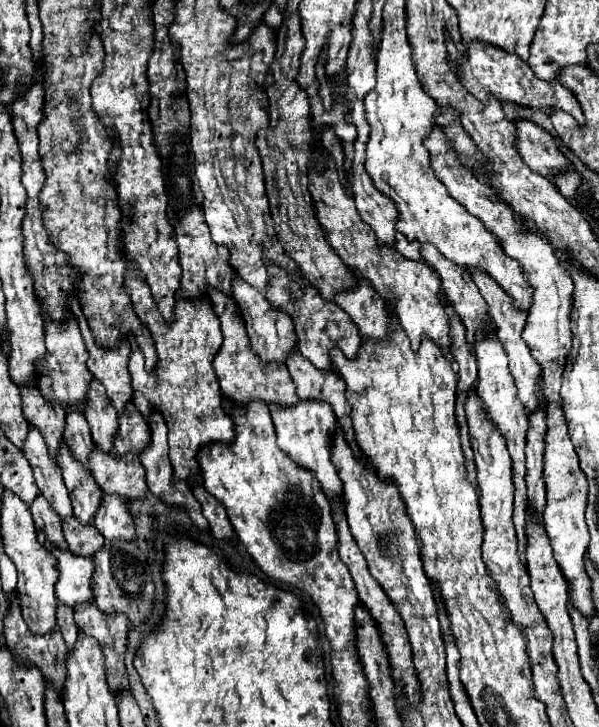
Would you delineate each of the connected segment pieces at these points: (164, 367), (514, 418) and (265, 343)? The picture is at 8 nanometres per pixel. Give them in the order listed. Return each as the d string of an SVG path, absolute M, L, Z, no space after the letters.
M130 260L128 264L128 276L126 276L126 292L132 298L134 310L142 324L150 330L156 352L158 352L158 368L156 376L148 374L144 370L144 356L136 342L132 344L132 354L128 362L128 370L132 374L132 404L138 408L140 414L144 414L144 420L148 420L154 412L160 412L166 426L168 426L168 444L170 444L170 462L174 466L174 478L172 482L190 480L194 482L202 470L196 460L200 448L210 442L222 442L230 444L236 436L234 422L228 418L224 406L222 406L222 394L220 386L216 382L216 374L212 370L212 360L216 352L222 346L222 332L220 332L220 320L216 318L214 310L208 310L208 306L184 306L184 302L176 302L174 308L174 322L168 324L162 320L156 302L136 272Z
M478 330L478 340L474 346L474 354L478 358L478 384L476 384L476 394L480 398L480 406L484 408L488 420L500 430L500 434L506 440L510 458L512 458L512 470L514 470L514 528L518 536L518 554L520 560L526 564L526 548L528 548L528 536L526 536L526 484L524 484L524 474L526 474L526 432L528 432L528 416L520 406L516 406L516 388L512 382L512 374L508 370L508 358L504 354L504 348L498 344L496 336L484 338L482 330Z
M236 278L234 290L236 290L236 302L240 302L240 308L244 310L244 322L246 322L246 332L250 338L252 352L262 362L284 364L290 358L290 354L296 350L296 334L290 316L270 306L270 302L258 290L252 290L246 282L240 282L240 278Z

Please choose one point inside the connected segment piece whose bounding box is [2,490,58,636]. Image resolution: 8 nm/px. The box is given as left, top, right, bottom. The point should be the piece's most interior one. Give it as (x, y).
(37, 573)

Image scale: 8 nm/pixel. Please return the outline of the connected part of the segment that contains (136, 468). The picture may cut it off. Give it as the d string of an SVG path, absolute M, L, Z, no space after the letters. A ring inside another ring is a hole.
M94 450L90 454L90 470L104 496L138 500L148 492L144 466L138 454L128 454L128 458L120 462L114 454L100 454L100 450Z

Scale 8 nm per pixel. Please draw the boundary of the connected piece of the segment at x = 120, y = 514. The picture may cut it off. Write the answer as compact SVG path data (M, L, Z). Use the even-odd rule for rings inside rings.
M120 498L102 500L100 510L96 512L94 526L106 540L124 540L124 542L136 540L136 526L132 514L128 512L126 502L120 502Z

